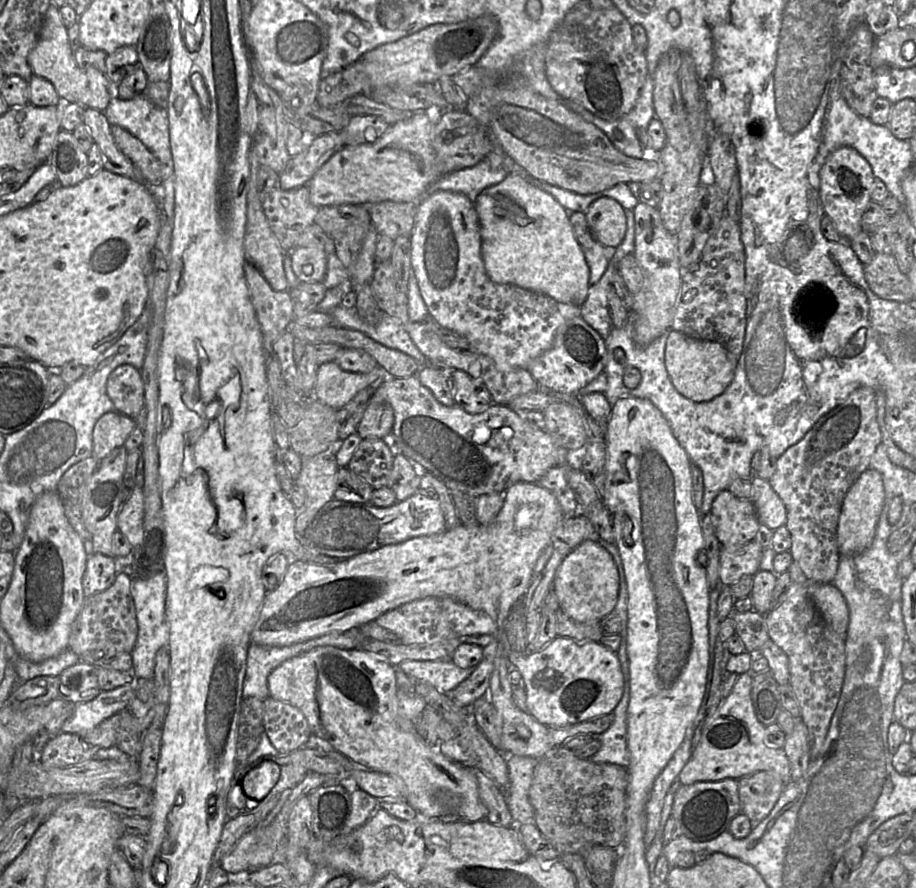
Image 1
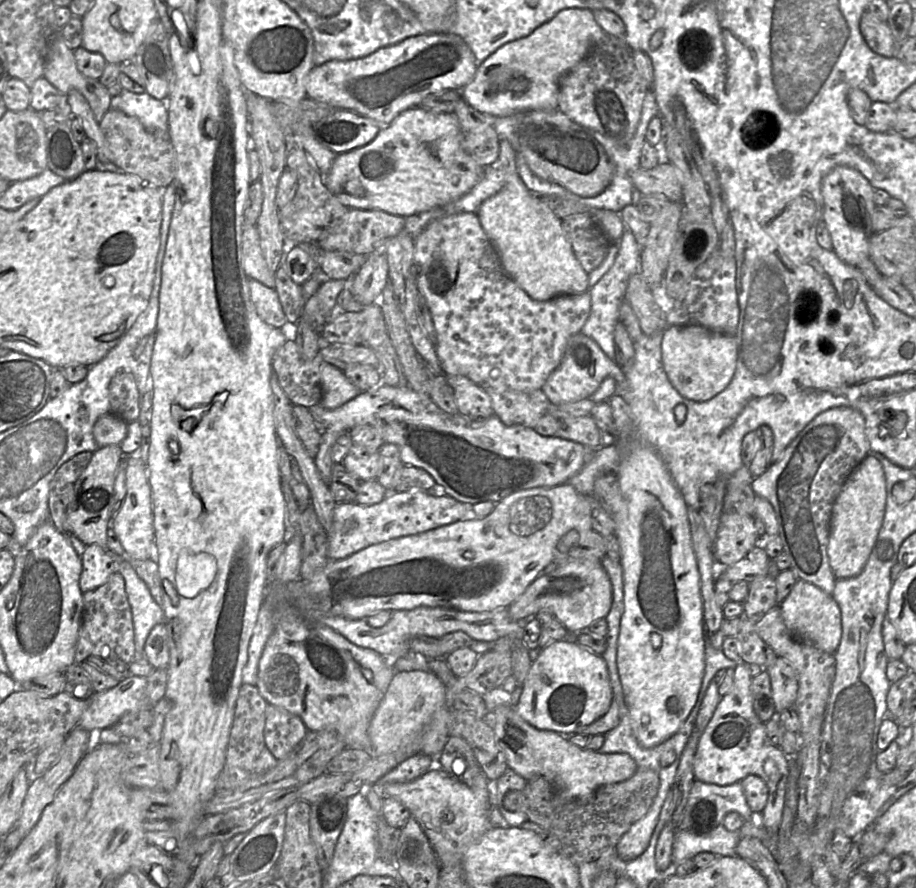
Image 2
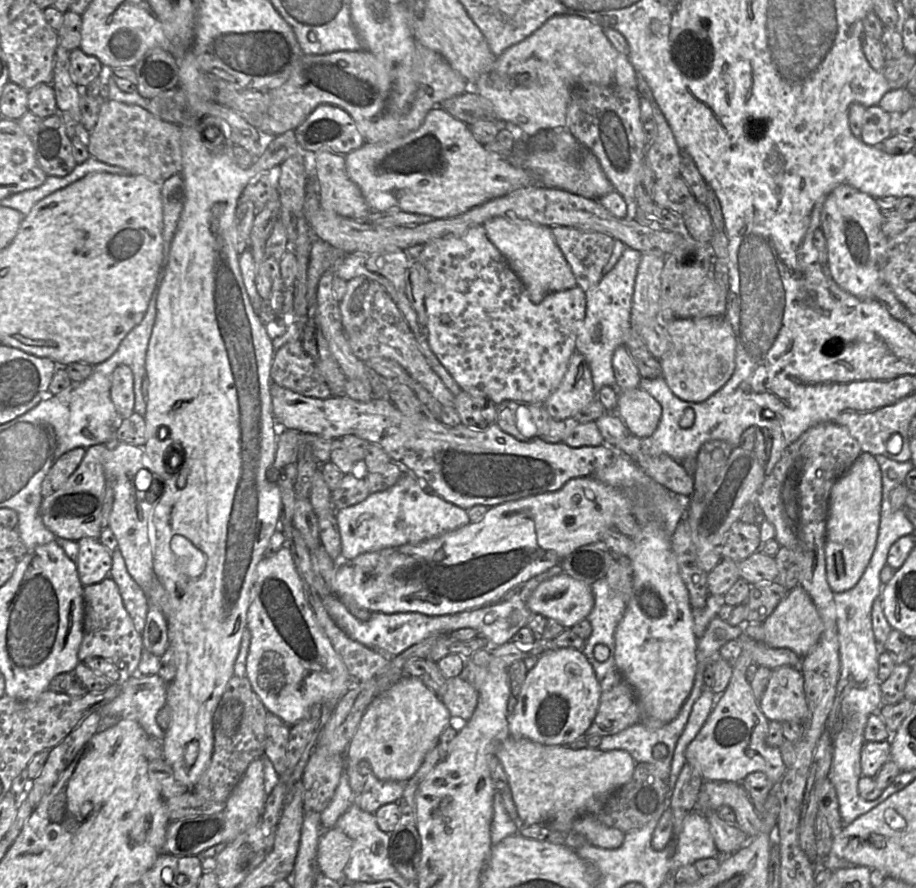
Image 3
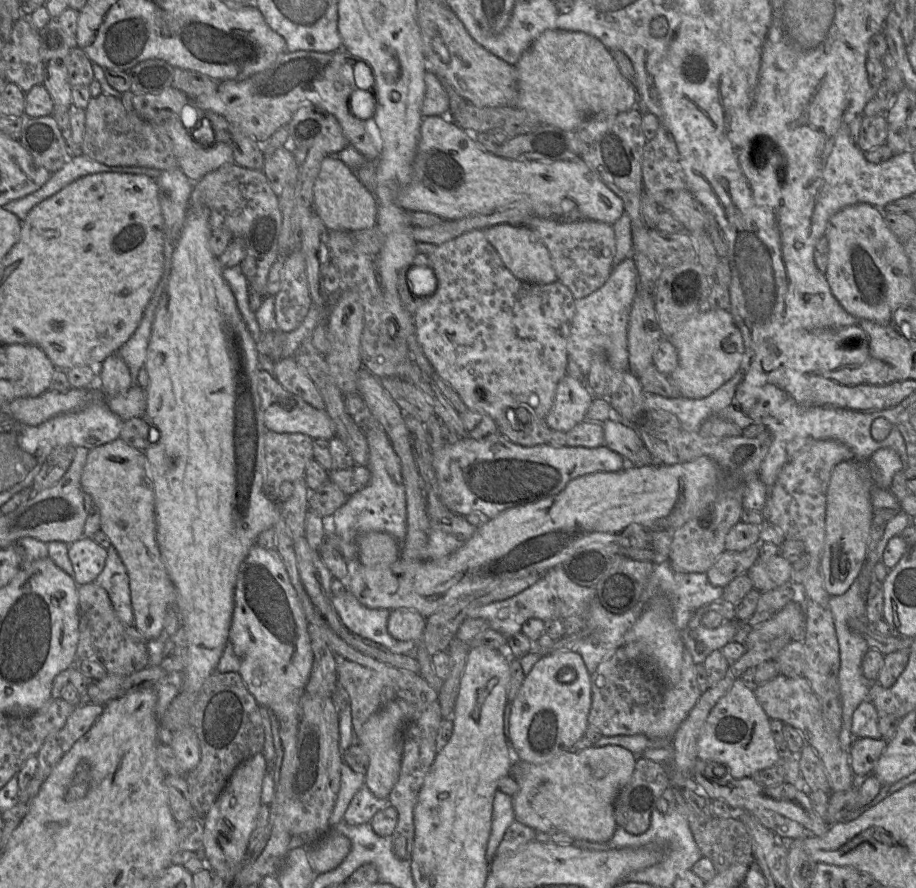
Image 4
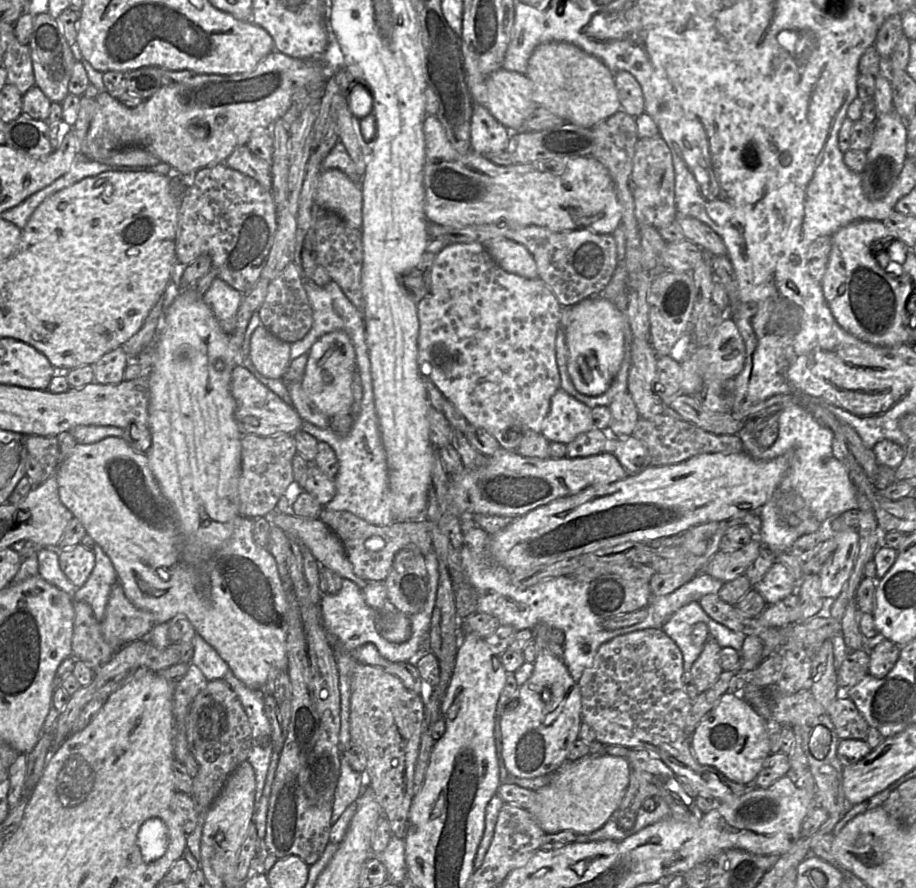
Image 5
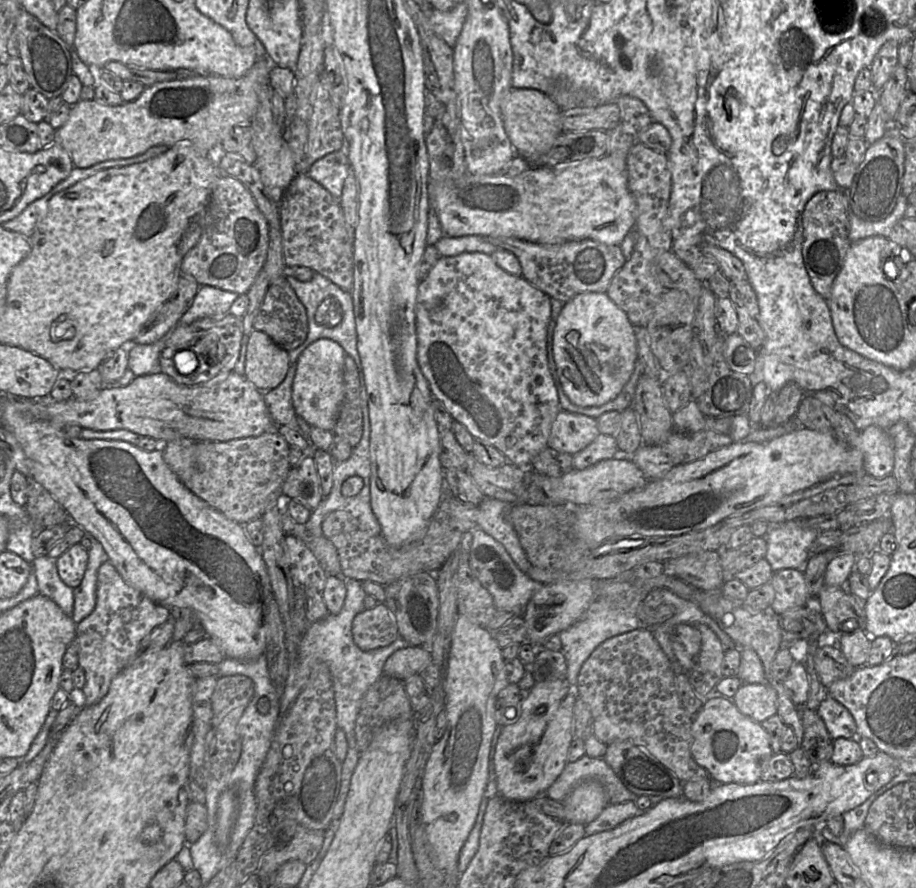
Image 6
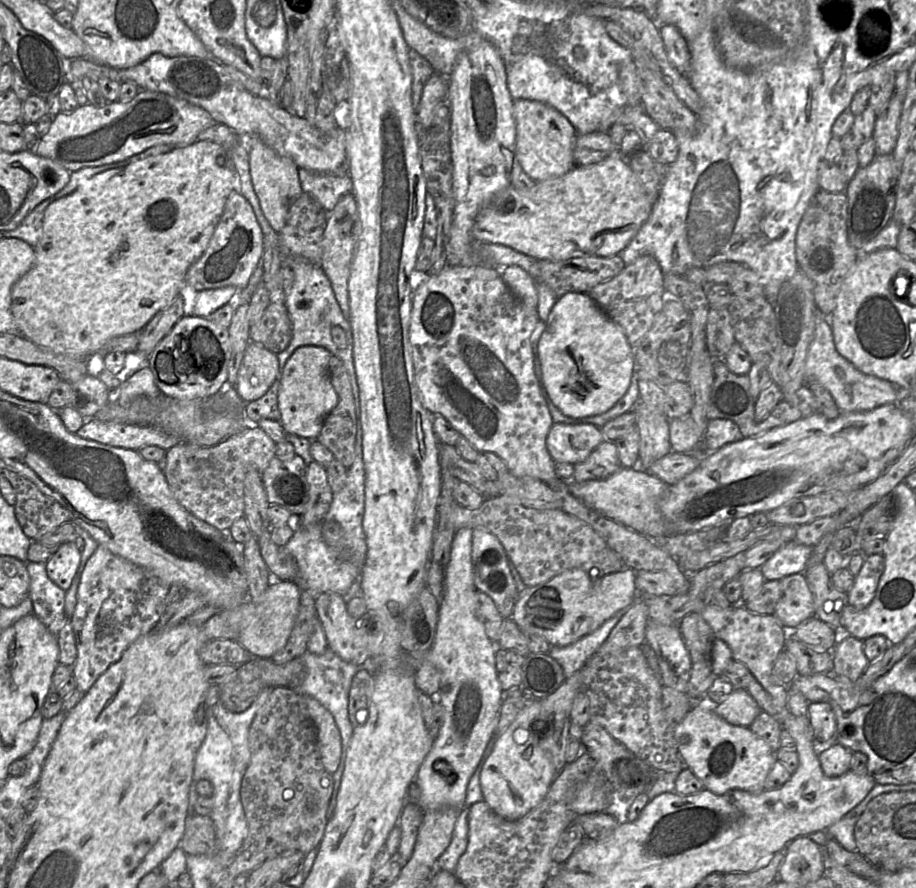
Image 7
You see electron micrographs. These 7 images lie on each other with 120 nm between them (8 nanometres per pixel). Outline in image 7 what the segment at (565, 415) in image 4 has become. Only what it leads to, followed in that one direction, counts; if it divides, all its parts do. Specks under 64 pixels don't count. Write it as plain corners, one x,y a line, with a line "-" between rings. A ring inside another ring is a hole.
555,423
547,435
546,447
554,462
575,465
583,462
603,440
600,428
592,424

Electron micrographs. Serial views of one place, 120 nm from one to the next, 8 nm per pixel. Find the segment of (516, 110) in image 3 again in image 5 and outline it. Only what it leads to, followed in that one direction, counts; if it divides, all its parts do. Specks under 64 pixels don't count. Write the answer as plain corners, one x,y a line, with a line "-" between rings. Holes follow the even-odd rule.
572,43
540,44
533,51
525,74
533,82
534,101
566,123
591,128
621,110
615,74
599,58

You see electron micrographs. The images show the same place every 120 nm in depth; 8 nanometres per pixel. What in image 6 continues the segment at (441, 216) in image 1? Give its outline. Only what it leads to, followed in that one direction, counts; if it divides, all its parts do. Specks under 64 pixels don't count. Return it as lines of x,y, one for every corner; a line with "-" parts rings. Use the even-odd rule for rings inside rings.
464,252
456,256
440,256
419,286
416,299
417,361
428,382
432,396
441,401
453,420
466,427
475,440
492,445
506,460
518,467
531,467
532,460
548,448
552,424
560,411
559,397
548,367
547,328
551,318
550,297
522,276
514,276
501,269
492,257
482,252

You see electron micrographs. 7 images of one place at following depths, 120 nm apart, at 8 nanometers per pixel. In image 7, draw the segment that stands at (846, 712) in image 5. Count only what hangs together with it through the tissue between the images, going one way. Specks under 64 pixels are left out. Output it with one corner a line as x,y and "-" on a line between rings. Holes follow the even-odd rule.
825,702
810,703
807,717
815,737
815,750
819,754
834,744
837,736
837,723
833,708

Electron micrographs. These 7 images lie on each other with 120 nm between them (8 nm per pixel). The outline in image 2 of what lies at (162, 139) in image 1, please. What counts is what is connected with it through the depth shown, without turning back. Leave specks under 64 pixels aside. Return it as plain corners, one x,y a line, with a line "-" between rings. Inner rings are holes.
123,88
120,94
111,97
110,109
136,117
147,130
156,135
167,135
166,101
158,100
147,92
134,93

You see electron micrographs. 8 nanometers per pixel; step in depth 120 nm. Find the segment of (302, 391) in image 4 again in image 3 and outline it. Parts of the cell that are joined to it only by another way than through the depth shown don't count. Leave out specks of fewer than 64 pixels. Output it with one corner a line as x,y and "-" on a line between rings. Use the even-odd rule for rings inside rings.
299,340
288,342
275,352
271,380
305,397
323,400
331,396
328,385

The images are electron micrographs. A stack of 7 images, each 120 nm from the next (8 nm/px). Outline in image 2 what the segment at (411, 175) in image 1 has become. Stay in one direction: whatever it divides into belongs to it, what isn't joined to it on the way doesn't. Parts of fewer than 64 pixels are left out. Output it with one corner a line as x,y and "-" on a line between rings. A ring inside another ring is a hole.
412,107
381,128
368,144
337,154
324,177
327,189
346,207
382,210
403,217
443,206
467,193
482,177
483,168
462,146
463,130
455,114

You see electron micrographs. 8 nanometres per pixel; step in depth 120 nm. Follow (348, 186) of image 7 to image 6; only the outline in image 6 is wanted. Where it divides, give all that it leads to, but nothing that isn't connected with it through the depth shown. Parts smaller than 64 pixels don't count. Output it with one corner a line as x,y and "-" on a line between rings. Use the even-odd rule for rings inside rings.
339,149
315,161
306,174
339,199
349,168
345,149

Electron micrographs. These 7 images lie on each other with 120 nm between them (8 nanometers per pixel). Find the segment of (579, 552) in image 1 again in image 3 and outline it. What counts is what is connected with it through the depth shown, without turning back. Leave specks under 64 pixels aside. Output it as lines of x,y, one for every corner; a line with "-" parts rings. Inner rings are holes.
563,572
540,583
527,605
533,614
554,619
565,629
571,629
590,614
594,607
594,596
591,585

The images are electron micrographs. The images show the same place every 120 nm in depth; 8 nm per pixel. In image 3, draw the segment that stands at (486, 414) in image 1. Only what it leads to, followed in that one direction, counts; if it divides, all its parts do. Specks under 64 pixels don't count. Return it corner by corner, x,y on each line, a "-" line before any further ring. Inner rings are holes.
272,380
270,394
273,415
279,429
298,430
332,440
351,434
376,444
390,456
393,462
411,472
425,488
466,511
475,505
491,508
508,501
557,491
573,478
593,476
610,466
619,453
606,444
572,448
564,442
545,442
541,437
521,441
502,431
495,422
486,428
470,428
461,423
450,427
443,424
440,419
427,417
422,412
407,416
400,412
390,399
372,398
368,402
359,402
346,395
340,395
321,400
302,396
279,386

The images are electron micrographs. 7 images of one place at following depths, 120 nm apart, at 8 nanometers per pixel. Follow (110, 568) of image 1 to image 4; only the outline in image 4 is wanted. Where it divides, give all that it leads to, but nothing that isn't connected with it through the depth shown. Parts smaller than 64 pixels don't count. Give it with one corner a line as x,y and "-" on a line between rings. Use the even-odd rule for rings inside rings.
82,537
68,547
68,557
78,586
92,583
103,570
107,550
90,537

